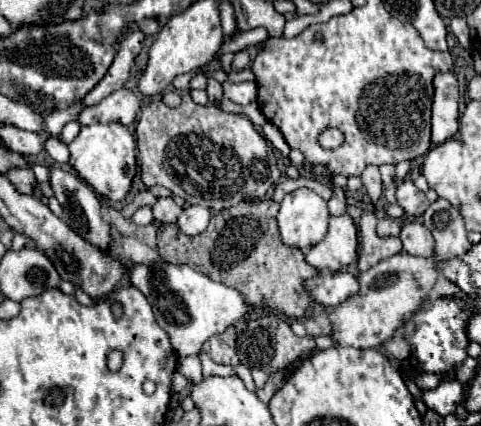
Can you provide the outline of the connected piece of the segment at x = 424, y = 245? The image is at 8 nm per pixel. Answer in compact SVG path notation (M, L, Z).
M422 222L406 224L400 232L400 240L408 254L422 256L422 258L430 256L430 230L426 230Z

